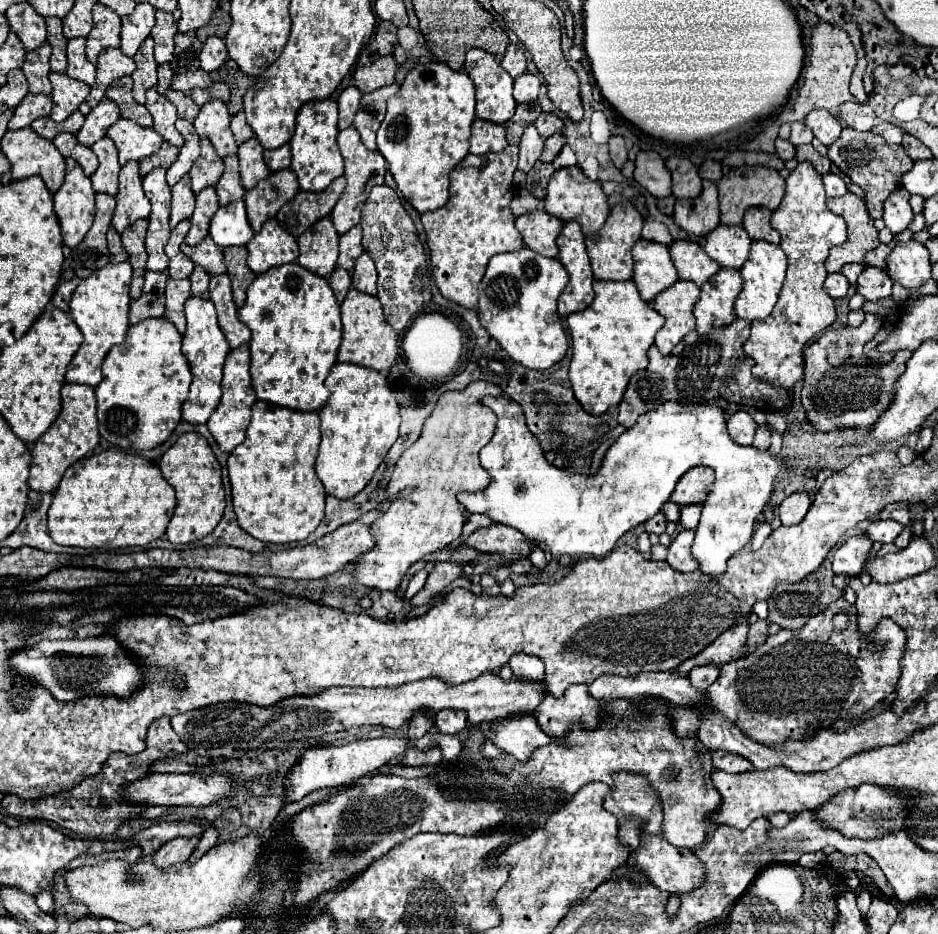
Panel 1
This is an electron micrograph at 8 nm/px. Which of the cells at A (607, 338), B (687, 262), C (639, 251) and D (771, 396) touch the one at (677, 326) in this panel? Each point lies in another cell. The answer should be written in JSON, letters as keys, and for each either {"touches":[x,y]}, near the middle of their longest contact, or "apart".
{"A":{"touches":[663,321]},"B":{"touches":[690,281]},"C":{"touches":[665,289]},"D":{"touches":[660,352]}}

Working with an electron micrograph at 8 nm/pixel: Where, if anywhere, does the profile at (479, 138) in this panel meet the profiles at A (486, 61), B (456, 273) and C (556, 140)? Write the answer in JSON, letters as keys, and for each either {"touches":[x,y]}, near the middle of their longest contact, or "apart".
{"A":{"touches":[490,121]},"B":{"touches":[488,152]},"C":"apart"}

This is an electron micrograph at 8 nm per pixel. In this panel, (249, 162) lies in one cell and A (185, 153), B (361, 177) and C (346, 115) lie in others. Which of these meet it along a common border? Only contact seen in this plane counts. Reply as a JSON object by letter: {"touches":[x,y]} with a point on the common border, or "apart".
{"A":"apart","B":"apart","C":"apart"}

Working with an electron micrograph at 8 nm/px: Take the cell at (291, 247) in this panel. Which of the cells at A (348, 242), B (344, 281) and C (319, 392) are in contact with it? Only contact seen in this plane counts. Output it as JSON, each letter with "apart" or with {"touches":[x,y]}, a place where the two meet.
{"A":"apart","B":"apart","C":{"touches":[276,265]}}

